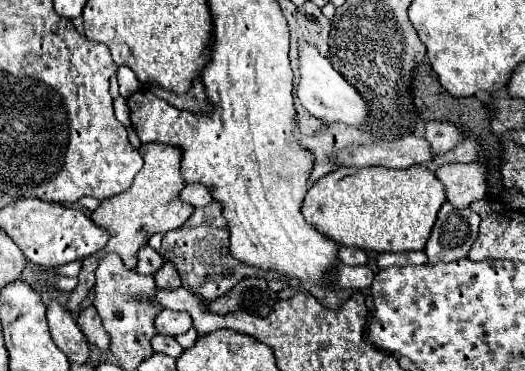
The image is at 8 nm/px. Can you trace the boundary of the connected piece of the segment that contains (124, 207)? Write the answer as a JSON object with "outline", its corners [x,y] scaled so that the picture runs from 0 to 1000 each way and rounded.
{"outline":[[[288,383],[288,388],[269,388],[265,415],[272,426],[272,453],[261,464],[253,480],[253,496],[246,512],[192,544],[192,555],[173,577],[185,609],[200,615],[208,625],[208,652],[200,668],[192,668],[185,685],[170,690],[158,701],[158,722],[150,739],[150,771],[135,787],[135,803],[128,814],[128,836],[154,836],[154,814],[162,798],[177,782],[181,771],[181,712],[208,679],[219,679],[230,690],[238,722],[261,717],[261,668],[280,658],[288,631],[314,631],[322,620],[337,620],[352,604],[352,593],[364,582],[368,555],[352,550],[341,539],[341,518],[352,501],[345,464],[341,464],[341,437],[345,437],[345,410],[337,399],[326,399],[318,388]]]}

